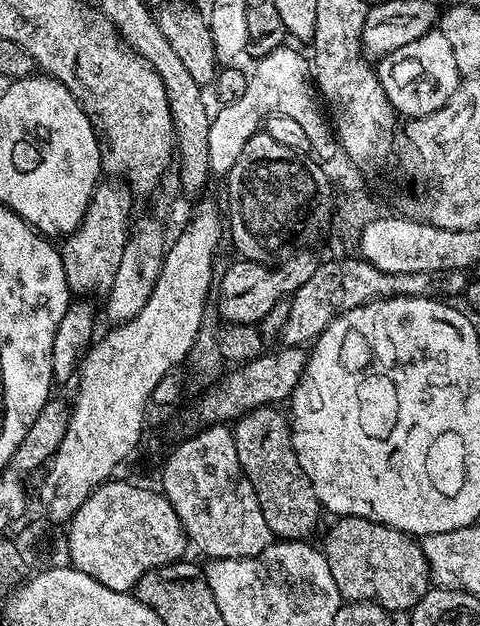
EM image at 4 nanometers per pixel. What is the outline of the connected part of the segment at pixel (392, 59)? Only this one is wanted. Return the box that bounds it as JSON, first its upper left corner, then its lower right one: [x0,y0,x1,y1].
[378,29,462,117]

